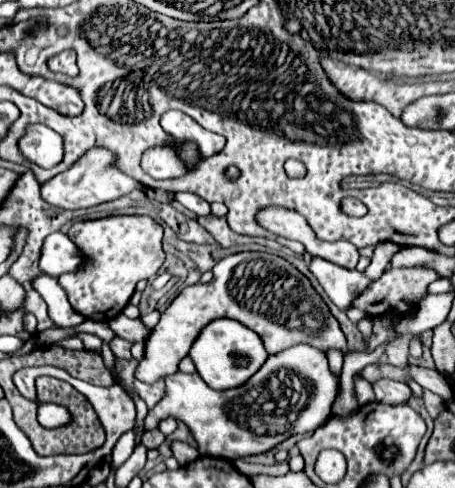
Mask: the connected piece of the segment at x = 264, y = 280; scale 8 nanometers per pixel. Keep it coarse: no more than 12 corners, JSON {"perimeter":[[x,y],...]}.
{"perimeter":[[236,253],[186,287],[144,341],[134,379],[176,373],[222,317],[268,355],[298,343],[348,353],[296,267]]}

